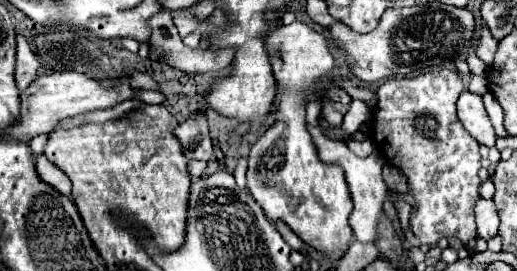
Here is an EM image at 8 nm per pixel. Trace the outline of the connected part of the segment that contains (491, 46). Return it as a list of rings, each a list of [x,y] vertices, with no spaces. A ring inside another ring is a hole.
[[[483,28],[481,38],[479,38],[479,46],[475,50],[477,58],[481,58],[487,66],[493,66],[493,54],[497,50],[497,40],[491,36],[491,32],[487,28]]]

